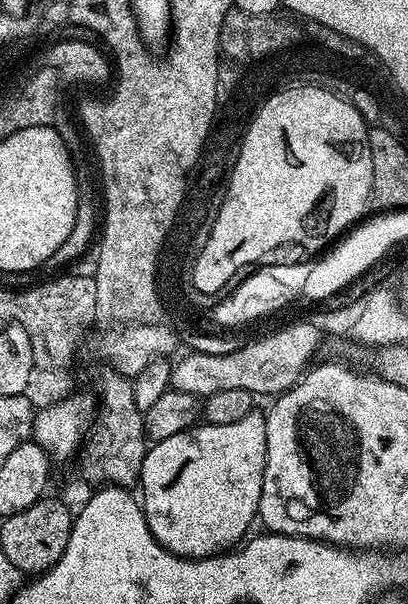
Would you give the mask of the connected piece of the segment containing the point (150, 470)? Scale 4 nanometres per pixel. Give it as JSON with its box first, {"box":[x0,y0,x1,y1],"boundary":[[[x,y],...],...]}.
{"box":[141,413,267,559],"boundary":[[[252,413],[241,417],[241,421],[233,421],[233,425],[203,423],[202,425],[193,426],[188,431],[177,433],[177,437],[165,437],[165,441],[154,444],[148,450],[145,461],[143,462],[143,474],[141,476],[141,488],[143,487],[141,506],[147,516],[147,524],[153,533],[153,537],[164,549],[172,551],[174,555],[179,555],[182,559],[208,559],[211,555],[217,555],[234,548],[248,534],[246,531],[250,529],[251,522],[253,524],[256,522],[259,513],[263,470],[265,469],[265,453],[267,452],[266,428],[266,418],[262,414]]]}

